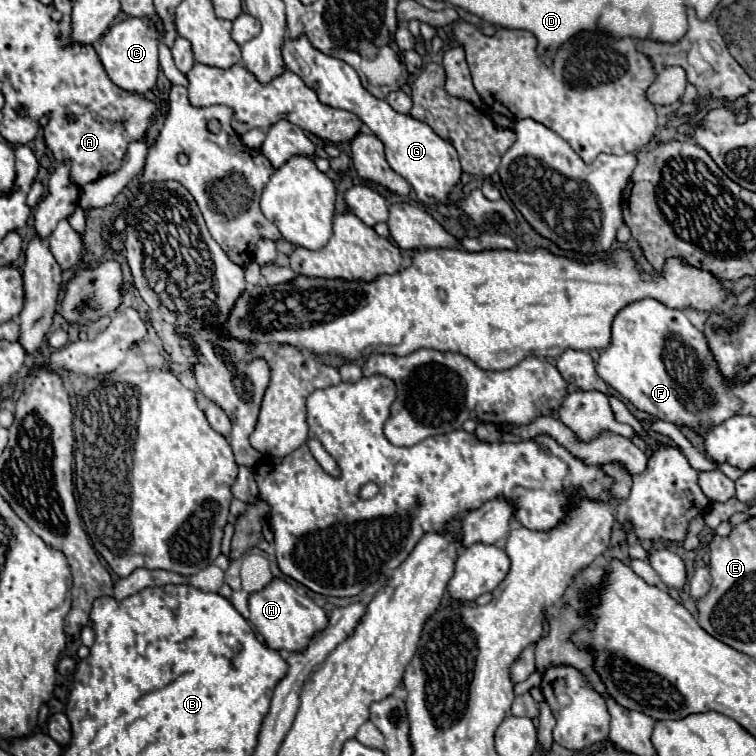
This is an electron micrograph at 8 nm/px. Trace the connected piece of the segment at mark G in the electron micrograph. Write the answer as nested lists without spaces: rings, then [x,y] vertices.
[[[300,36],[296,40],[286,40],[282,54],[284,54],[286,68],[298,74],[318,94],[320,102],[332,108],[354,112],[382,140],[390,168],[410,182],[420,202],[424,202],[426,206],[448,204],[450,192],[462,178],[458,152],[448,140],[434,134],[434,130],[428,124],[412,118],[410,114],[400,114],[392,110],[386,100],[374,98],[360,84],[360,78],[350,64],[344,64],[342,60],[316,52],[316,48],[312,48],[306,36]]]

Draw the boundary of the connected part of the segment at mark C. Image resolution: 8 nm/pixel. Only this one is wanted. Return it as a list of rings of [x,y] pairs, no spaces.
[[[124,18],[122,22],[116,22],[110,26],[104,36],[100,38],[96,46],[98,58],[110,76],[110,80],[120,86],[122,90],[144,94],[148,92],[158,78],[158,36],[156,28],[150,24],[150,20],[144,18]]]

